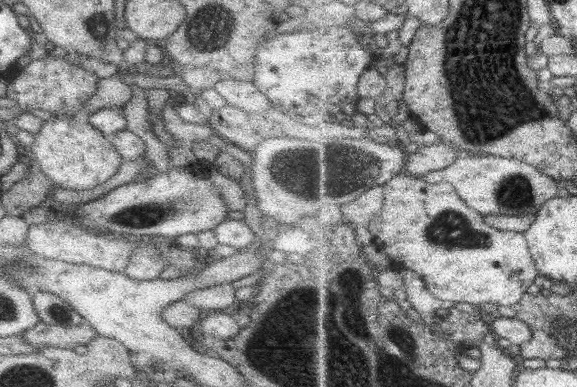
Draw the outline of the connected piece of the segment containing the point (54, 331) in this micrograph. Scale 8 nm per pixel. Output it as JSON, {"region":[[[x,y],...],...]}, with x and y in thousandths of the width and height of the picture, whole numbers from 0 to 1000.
{"region":[[[64,829],[64,837],[57,848],[49,848],[33,866],[57,902],[94,897],[127,904],[130,894],[149,891],[170,863],[153,835],[142,837],[140,842],[106,845]]]}

